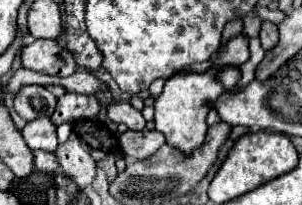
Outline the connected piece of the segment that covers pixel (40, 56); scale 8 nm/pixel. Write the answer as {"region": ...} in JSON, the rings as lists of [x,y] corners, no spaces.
{"region":[[[35,39],[31,45],[21,49],[21,61],[23,67],[47,75],[67,77],[77,71],[71,51],[65,49],[59,39]]]}

